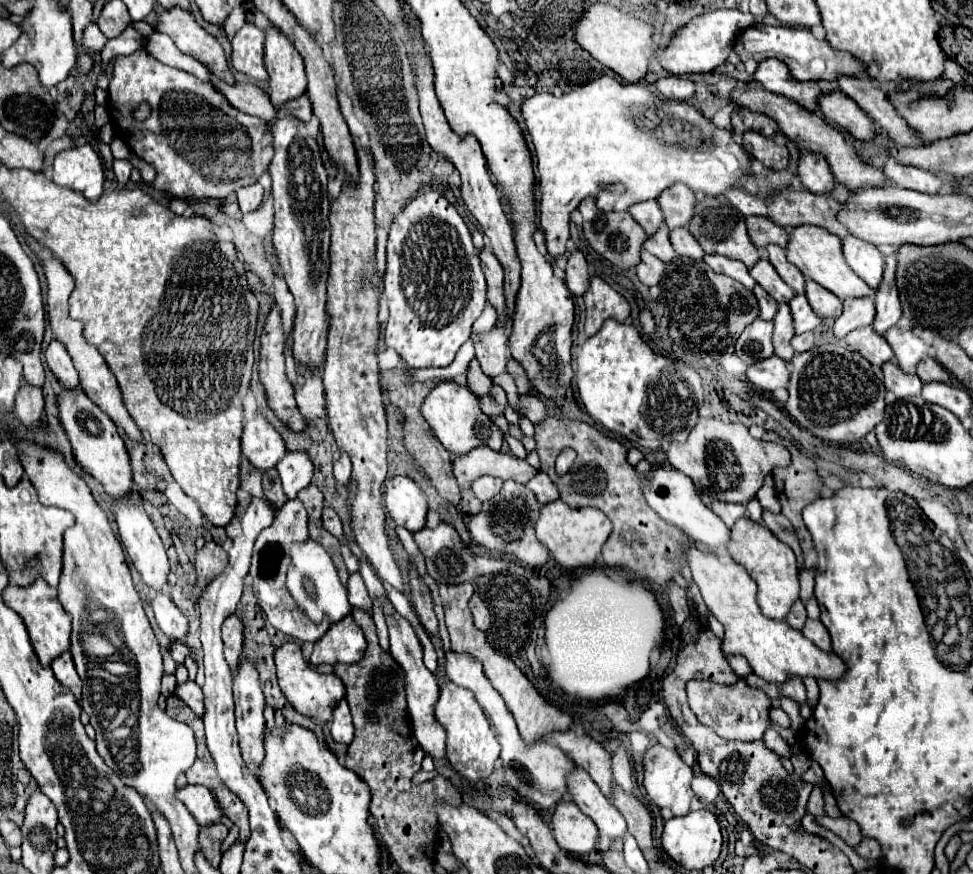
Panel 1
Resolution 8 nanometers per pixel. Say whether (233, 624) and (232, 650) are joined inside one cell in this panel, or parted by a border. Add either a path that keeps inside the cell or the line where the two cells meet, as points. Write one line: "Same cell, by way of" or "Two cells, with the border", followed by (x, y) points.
Same cell, by way of (235, 637)

